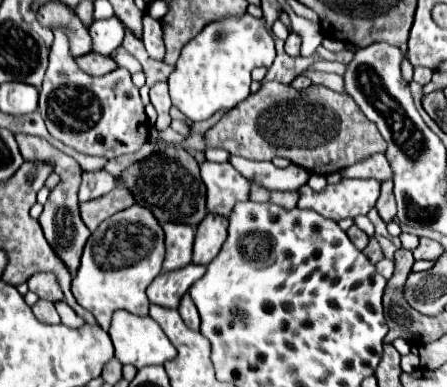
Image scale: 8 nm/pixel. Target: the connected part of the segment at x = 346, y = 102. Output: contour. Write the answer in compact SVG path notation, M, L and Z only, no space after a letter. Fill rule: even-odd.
M265 81L257 93L249 95L243 103L227 111L223 119L205 133L205 139L207 147L223 147L231 155L239 155L251 161L271 161L273 157L285 157L291 163L319 175L335 173L373 153L385 153L387 149L377 125L363 115L363 111L349 95L331 91L321 85L311 85L303 91L297 91L291 85L277 81Z

